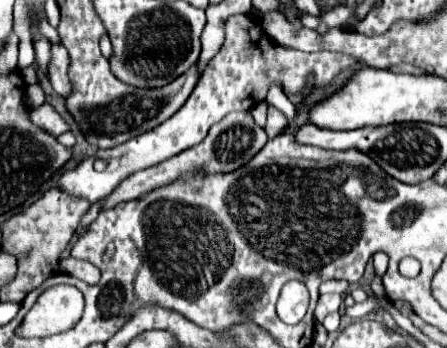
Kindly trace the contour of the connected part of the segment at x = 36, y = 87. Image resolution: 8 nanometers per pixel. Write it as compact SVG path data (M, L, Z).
M32 84L26 88L26 98L30 100L30 106L42 106L44 104L44 90L40 88L40 84Z

